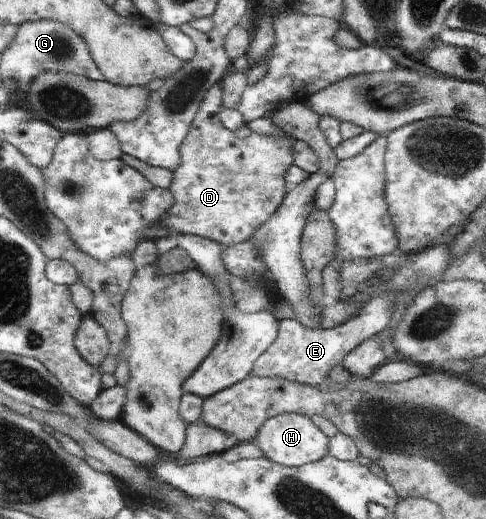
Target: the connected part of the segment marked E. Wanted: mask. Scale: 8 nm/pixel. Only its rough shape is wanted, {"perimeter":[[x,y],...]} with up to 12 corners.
{"perimeter":[[395,294],[333,328],[278,322],[249,376],[319,386],[389,325]]}

